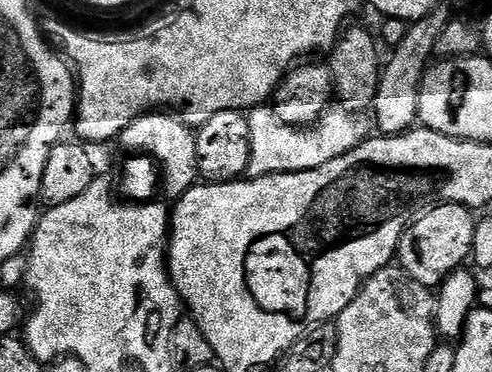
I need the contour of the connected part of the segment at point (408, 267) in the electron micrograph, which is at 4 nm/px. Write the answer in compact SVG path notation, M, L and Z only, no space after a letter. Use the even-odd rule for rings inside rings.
M438 202L422 211L425 212L422 215L420 212L401 234L395 259L401 270L407 272L412 279L433 289L458 270L464 264L461 263L464 259L466 262L470 258L469 227L475 222L475 215L461 203Z

